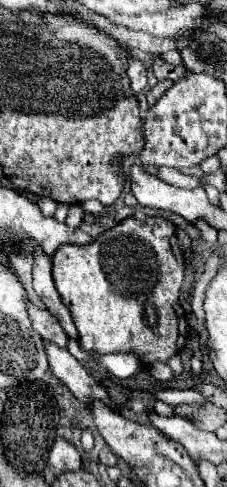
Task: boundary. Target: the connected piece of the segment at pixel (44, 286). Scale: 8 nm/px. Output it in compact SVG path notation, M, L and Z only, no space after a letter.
M39 246L35 248L33 258L35 258L35 264L33 264L33 288L35 288L37 296L43 300L47 310L59 320L59 324L63 326L67 336L77 338L75 326L71 322L71 314L65 308L65 304L61 302L61 298L57 296L55 284L51 280L51 258L47 254L43 254L43 250Z

